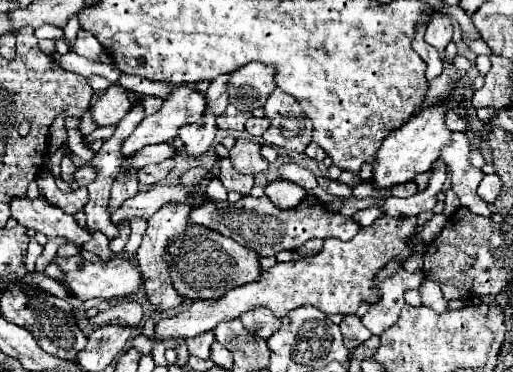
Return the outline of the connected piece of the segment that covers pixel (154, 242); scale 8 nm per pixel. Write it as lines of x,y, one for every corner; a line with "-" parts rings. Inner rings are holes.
164,204
158,214
154,214
148,220
148,230
144,234
144,240
136,252
136,262
142,266
144,272
144,288
146,288
146,296
148,300
160,308
160,310
174,310
184,306
186,298
178,296
176,288
172,286
170,280
170,264
164,260
164,255
168,244
172,244
172,238
178,238
188,224
188,212
190,212
190,204

